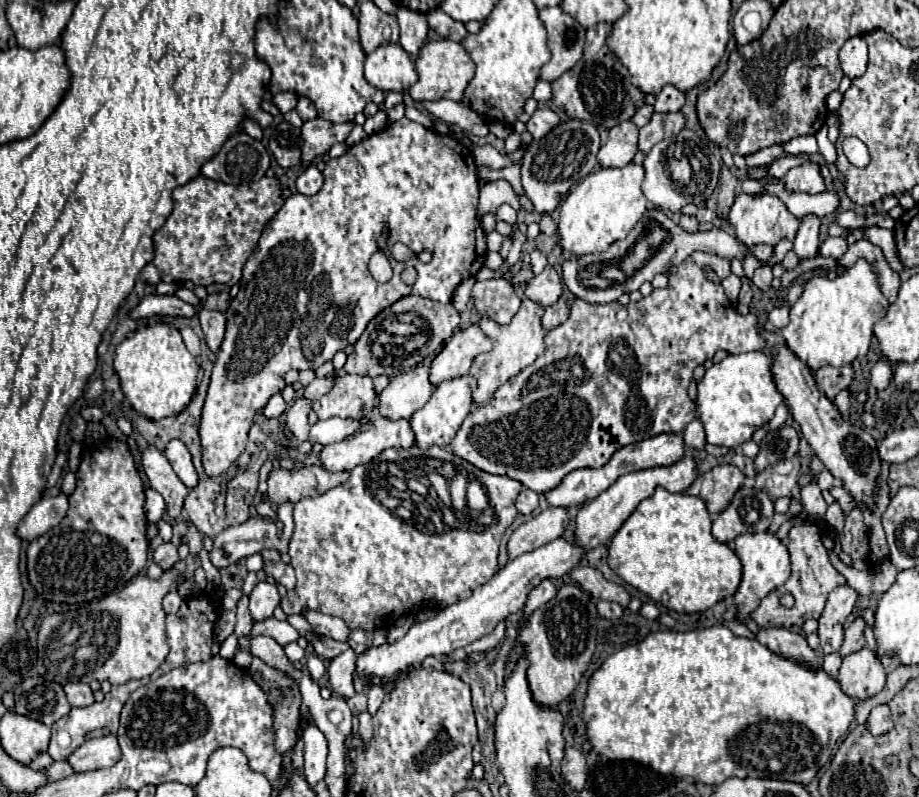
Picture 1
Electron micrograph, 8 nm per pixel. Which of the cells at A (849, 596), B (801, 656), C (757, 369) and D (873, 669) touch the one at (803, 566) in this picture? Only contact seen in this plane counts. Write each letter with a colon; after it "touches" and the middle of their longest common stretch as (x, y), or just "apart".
A: touches (828, 596)
B: touches (775, 626)
C: apart
D: apart

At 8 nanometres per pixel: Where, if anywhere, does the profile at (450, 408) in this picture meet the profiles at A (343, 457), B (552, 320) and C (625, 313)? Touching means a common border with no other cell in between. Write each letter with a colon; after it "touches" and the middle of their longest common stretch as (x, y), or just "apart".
A: touches (412, 431)
B: apart
C: touches (460, 426)

